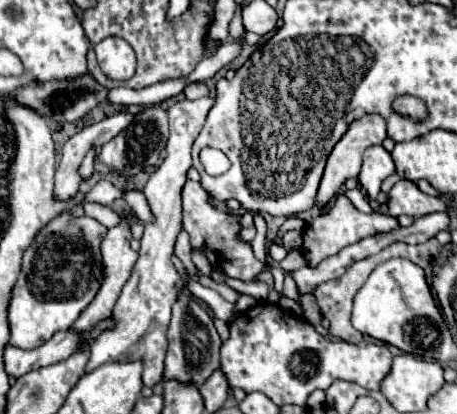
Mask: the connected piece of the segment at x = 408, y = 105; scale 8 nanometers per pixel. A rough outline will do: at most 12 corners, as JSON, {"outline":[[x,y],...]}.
{"outline":[[411,95],[397,97],[397,113],[421,120],[428,115],[425,103]]}

